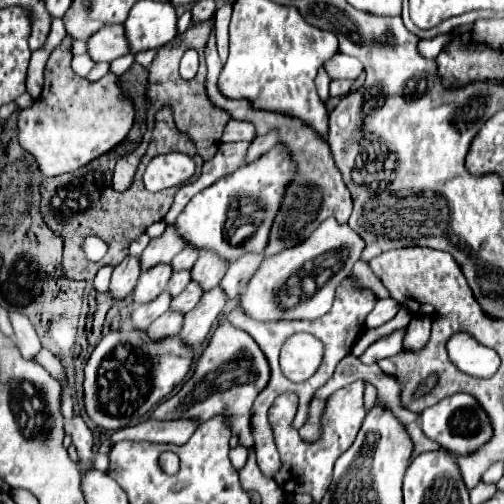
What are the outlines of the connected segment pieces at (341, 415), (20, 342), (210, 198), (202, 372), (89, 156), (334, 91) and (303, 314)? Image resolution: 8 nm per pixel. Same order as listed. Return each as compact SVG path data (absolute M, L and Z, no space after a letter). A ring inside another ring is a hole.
M354 381L348 387L338 389L328 399L328 407L322 417L324 435L316 443L304 443L292 425L292 421L296 417L296 409L298 409L296 395L282 393L276 397L276 401L270 407L270 427L274 431L274 443L276 443L276 447L280 451L280 459L282 459L280 475L284 475L284 483L280 483L282 485L280 489L284 493L310 493L314 497L314 503L322 501L322 497L328 491L328 485L332 481L332 467L334 467L336 459L340 457L340 453L344 453L354 443L356 433L360 431L360 425L366 417L362 395L364 395L364 381ZM288 479L296 481L296 487L284 487L288 483Z
M10 313L10 321L14 325L14 341L20 349L20 353L26 357L26 359L34 359L38 355L38 351L42 349L40 345L40 339L34 331L34 327L30 325L30 321L20 315L20 313Z
M276 145L252 165L240 167L192 197L174 221L176 233L192 247L200 251L214 251L228 263L236 261L236 257L244 253L262 253L268 243L270 225L278 213L284 189L294 173L296 165L290 161L284 147Z
M222 321L214 331L208 347L198 357L192 377L182 385L182 389L174 397L166 399L152 411L152 419L156 421L194 419L198 423L204 423L216 415L222 415L228 419L232 435L238 435L238 445L250 451L254 449L254 441L248 427L248 411L256 395L268 383L268 379L270 379L268 361L260 347L256 345L256 341L242 329L236 329L230 321Z
M66 35L62 45L50 53L44 67L42 95L18 113L20 147L36 159L38 171L44 177L56 177L88 165L92 159L122 143L134 123L132 101L124 97L116 75L106 75L96 83L78 77L70 67L70 43L72 37Z
M338 79L330 83L330 97L340 97L340 95L348 95L352 91L354 79Z
M330 217L304 243L266 257L260 263L258 271L248 281L244 295L240 295L240 309L256 321L318 319L332 307L338 283L350 273L362 251L364 241L348 225L338 225L336 219ZM304 279L314 279L314 295L302 291Z

